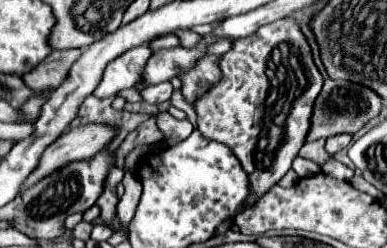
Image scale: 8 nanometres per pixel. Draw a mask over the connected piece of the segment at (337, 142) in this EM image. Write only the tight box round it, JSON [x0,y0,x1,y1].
[325,133,353,155]

